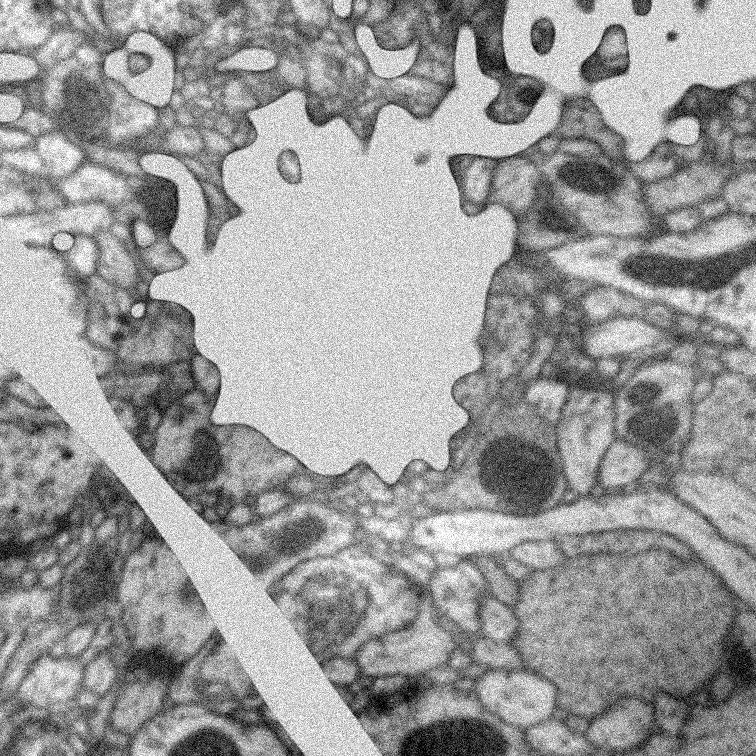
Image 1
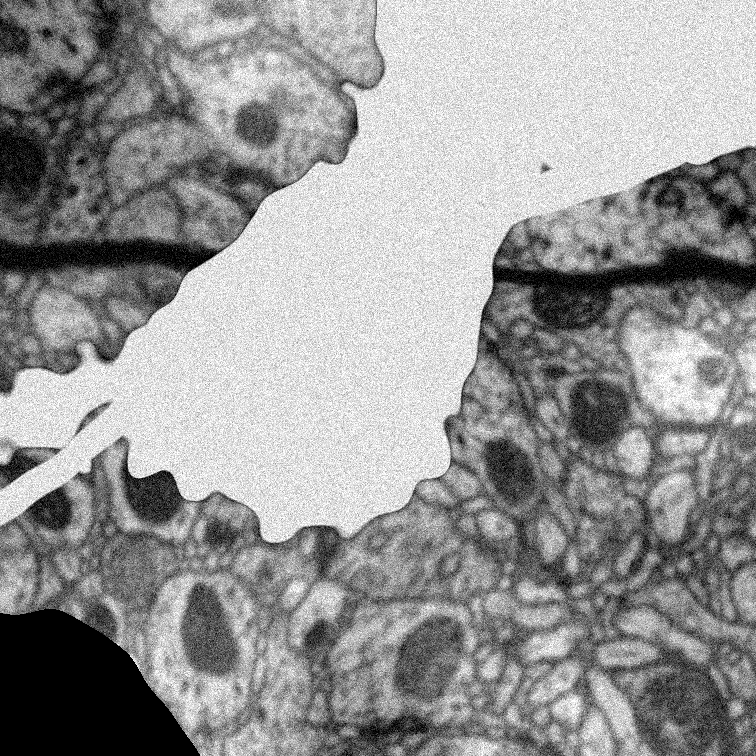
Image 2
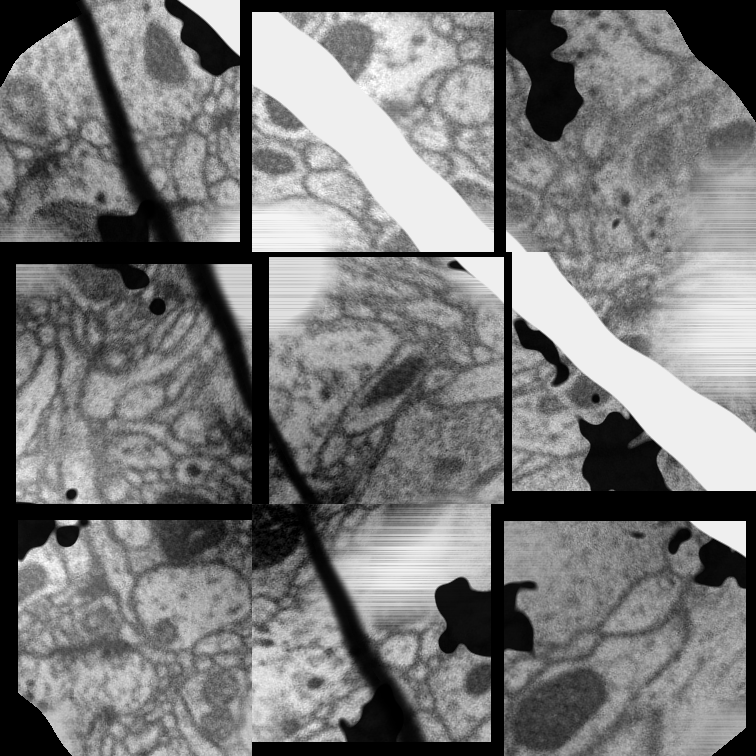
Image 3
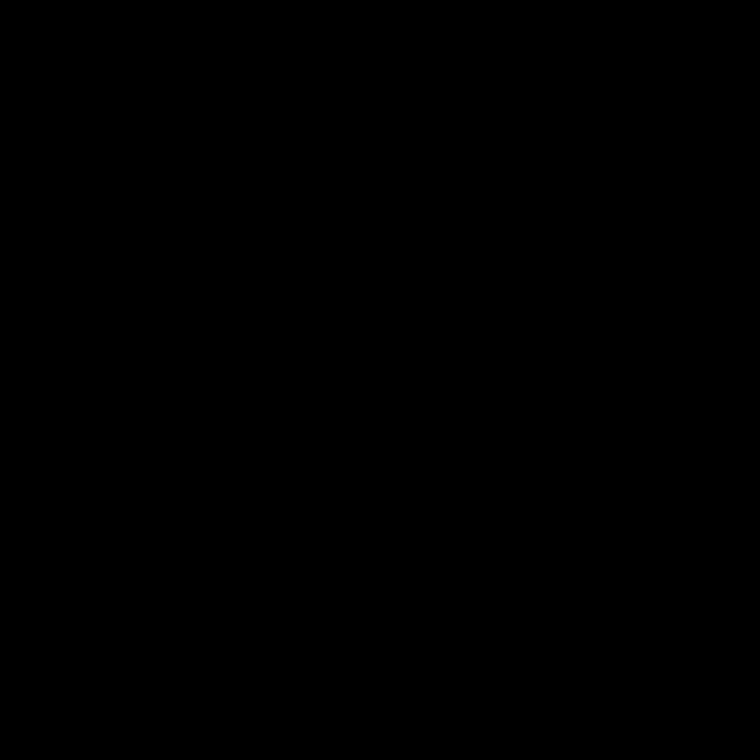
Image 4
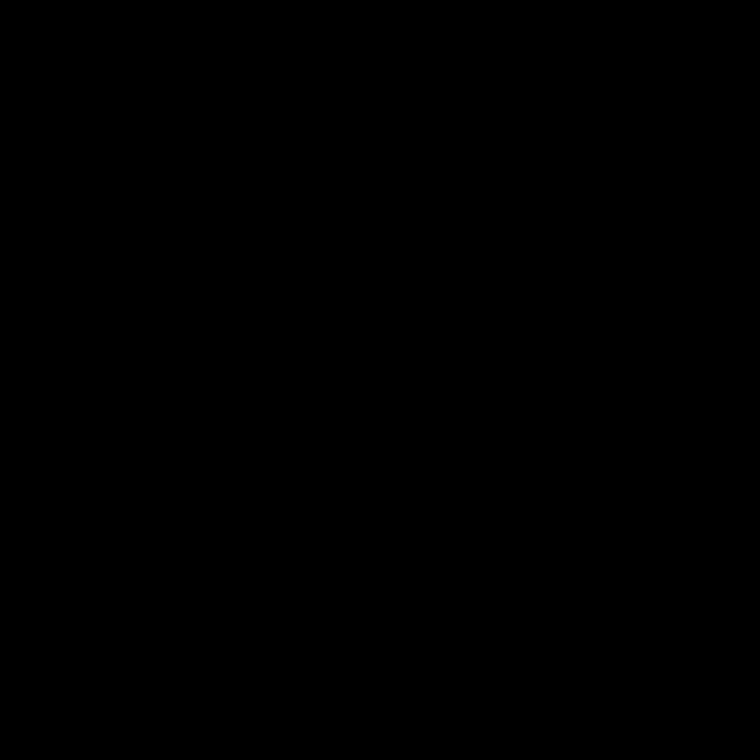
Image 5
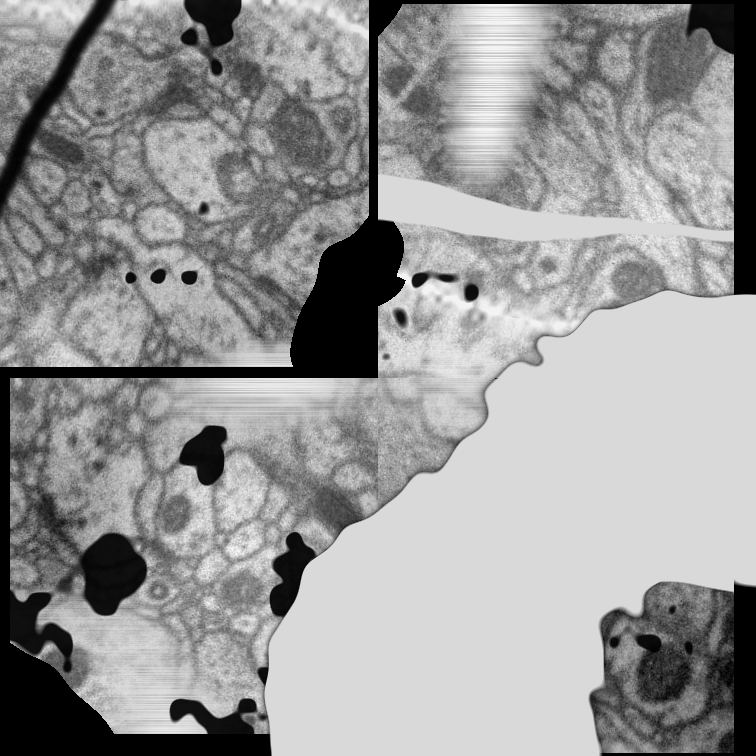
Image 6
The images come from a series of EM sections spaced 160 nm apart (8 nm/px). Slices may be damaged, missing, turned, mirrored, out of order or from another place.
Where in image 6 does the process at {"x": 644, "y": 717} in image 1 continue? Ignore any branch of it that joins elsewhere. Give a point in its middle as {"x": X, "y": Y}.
{"x": 447, "y": 416}

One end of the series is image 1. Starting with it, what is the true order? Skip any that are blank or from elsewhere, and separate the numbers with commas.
1, 6, 3, 2

